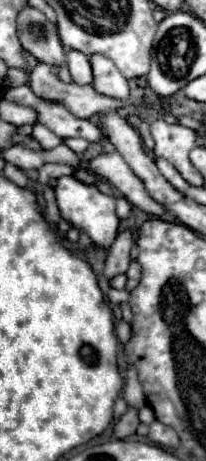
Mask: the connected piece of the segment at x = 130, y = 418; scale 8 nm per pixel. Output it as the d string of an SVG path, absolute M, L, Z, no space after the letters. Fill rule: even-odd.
M129 409L121 419L119 423L115 425L115 431L113 431L113 437L115 439L125 439L129 435L133 435L139 427L139 419L137 419L137 411L135 409Z

